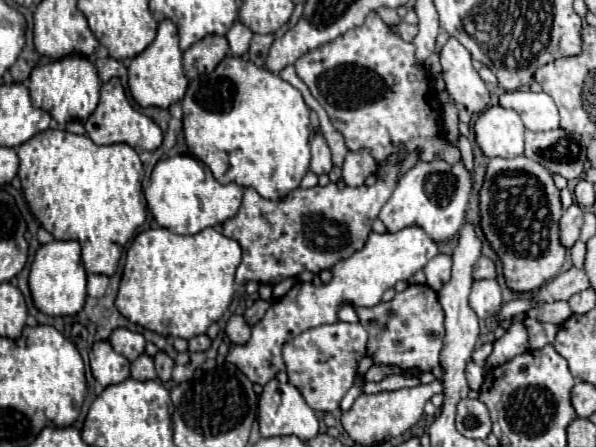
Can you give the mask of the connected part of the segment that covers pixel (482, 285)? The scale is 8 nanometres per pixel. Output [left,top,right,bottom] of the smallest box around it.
[470,280,502,320]

